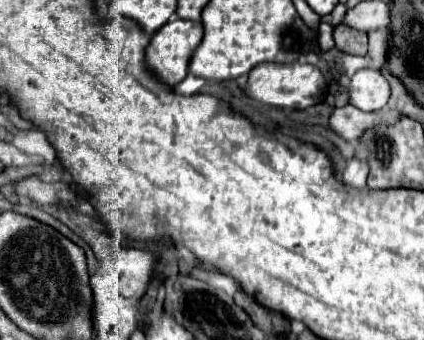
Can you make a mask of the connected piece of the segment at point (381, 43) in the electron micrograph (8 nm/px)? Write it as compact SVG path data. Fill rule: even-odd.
M390 27L368 31L368 57L374 69L386 67L386 49L390 49Z

